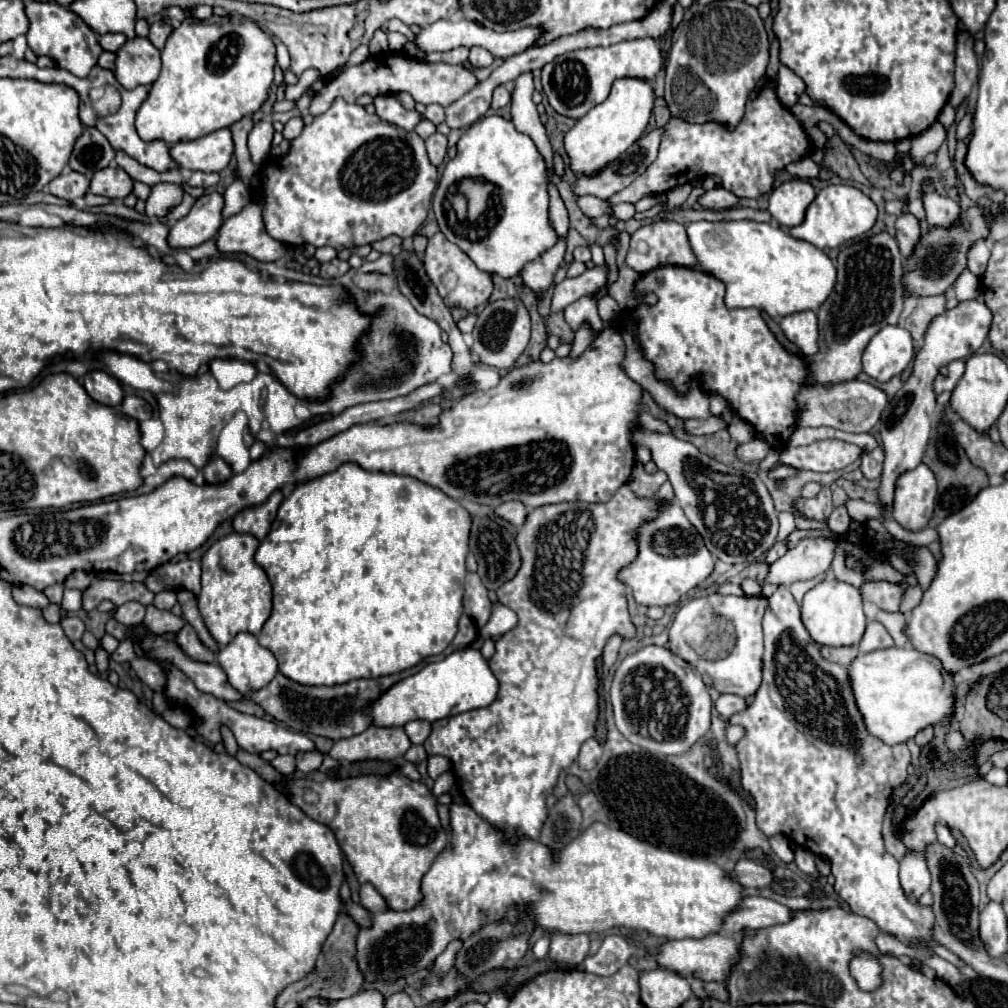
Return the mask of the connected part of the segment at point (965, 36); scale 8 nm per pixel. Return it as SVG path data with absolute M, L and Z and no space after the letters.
M960 31L956 35L956 71L954 71L954 89L948 99L952 107L958 107L964 97L970 95L972 87L978 79L978 61L974 53L974 37L968 31Z

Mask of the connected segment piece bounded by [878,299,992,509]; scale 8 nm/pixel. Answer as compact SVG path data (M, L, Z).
M962 301L954 309L946 309L942 315L936 315L924 335L922 347L914 359L912 375L906 379L904 387L890 399L890 407L886 407L880 427L880 437L886 453L884 461L884 473L882 483L878 489L878 497L882 503L886 503L890 509L892 505L892 493L894 493L894 481L900 473L914 469L926 451L932 419L936 415L936 393L934 393L934 379L940 373L940 367L950 365L956 359L968 359L974 355L982 343L986 341L988 327L992 323L992 313L984 305L984 301Z

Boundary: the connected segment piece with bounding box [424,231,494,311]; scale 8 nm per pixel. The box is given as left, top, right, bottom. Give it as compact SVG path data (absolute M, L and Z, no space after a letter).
M440 231L428 239L428 247L424 253L424 269L430 281L436 285L438 295L444 299L446 307L462 307L466 311L474 311L478 305L488 303L492 295L492 279L488 273L480 271L468 255L464 255L454 243L450 243Z

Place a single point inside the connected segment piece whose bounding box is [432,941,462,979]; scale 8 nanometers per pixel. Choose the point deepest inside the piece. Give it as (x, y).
(444, 963)

